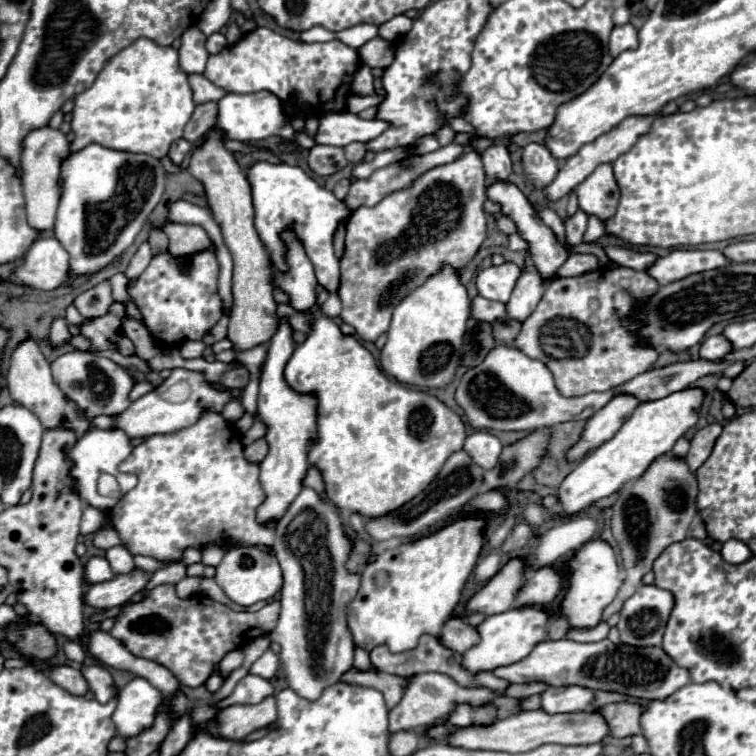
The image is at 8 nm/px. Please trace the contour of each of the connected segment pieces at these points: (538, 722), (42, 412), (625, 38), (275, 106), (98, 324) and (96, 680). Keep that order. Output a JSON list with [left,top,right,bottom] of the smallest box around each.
[[445,711,609,753],[7,339,89,435],[609,23,639,57],[215,91,297,141],[81,303,125,349],[81,665,113,703]]

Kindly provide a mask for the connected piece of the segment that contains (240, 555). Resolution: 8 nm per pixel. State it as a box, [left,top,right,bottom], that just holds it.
[215,547,283,607]

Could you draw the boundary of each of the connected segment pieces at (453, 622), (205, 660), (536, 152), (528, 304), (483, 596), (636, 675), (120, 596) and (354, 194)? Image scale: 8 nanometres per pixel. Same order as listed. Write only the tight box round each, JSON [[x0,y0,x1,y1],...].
[[441,617,479,653],[111,585,279,687],[521,143,559,187],[505,255,543,323],[467,559,525,615],[493,639,689,701],[83,569,147,611],[343,143,463,211]]

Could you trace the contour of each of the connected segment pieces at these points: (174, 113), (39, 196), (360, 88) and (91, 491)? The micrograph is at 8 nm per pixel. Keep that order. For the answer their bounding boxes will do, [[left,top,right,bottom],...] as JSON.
[[71,39,195,157],[21,127,69,233],[351,64,376,95],[67,429,135,511]]

